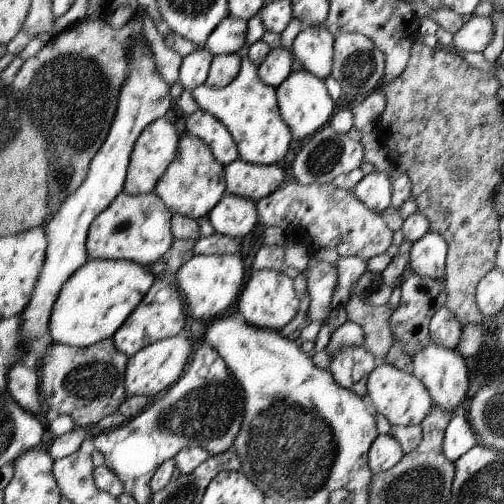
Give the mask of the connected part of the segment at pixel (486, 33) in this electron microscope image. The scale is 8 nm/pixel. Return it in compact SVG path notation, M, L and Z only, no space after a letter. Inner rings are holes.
M474 16L454 34L454 40L449 48L458 54L483 52L491 44L494 32L490 17Z

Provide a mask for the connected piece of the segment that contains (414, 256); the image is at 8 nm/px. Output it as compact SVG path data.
M429 230L412 243L409 264L416 275L443 280L447 251L446 240L439 233Z

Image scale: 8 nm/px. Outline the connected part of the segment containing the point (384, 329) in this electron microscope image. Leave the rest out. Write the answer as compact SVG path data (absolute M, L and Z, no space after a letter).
M352 295L345 306L348 319L357 323L365 335L365 348L374 356L386 358L393 345L389 318L393 314L388 304L374 306L367 296Z

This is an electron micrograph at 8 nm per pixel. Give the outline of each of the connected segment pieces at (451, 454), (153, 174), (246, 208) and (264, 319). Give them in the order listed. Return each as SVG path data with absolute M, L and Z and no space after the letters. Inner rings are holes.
M459 410L454 412L443 439L443 452L446 459L455 462L476 444L478 444L478 438L470 425L468 416Z
M160 118L152 122L152 124L138 136L137 142L132 150L123 192L131 196L155 193L157 183L177 158L178 152L179 134L174 124L172 124L170 120L166 120L166 118Z
M226 193L208 218L216 233L242 240L258 224L256 202Z
M253 270L248 282L245 282L235 313L242 314L245 322L256 329L281 332L295 320L300 309L300 302L300 298L296 296L292 278L284 276L280 271Z

